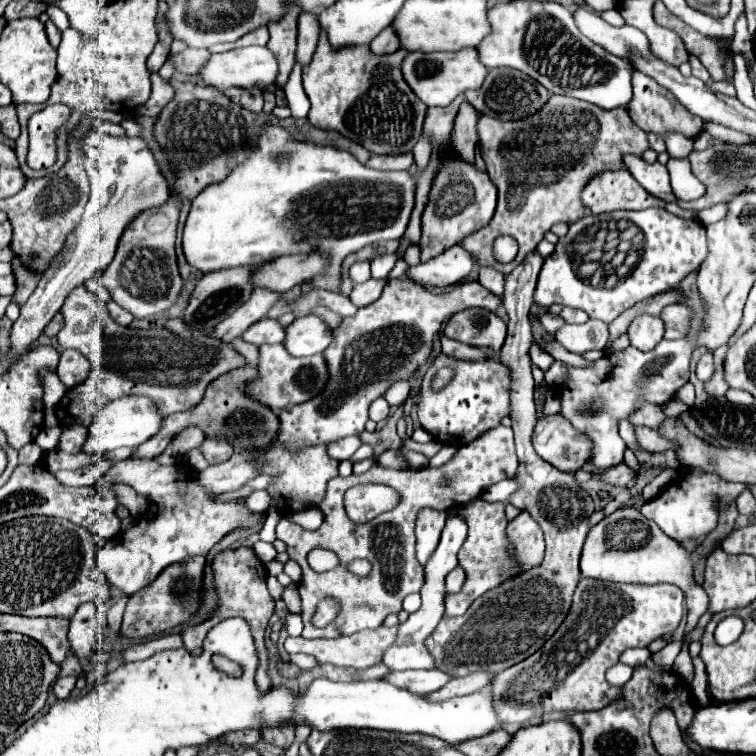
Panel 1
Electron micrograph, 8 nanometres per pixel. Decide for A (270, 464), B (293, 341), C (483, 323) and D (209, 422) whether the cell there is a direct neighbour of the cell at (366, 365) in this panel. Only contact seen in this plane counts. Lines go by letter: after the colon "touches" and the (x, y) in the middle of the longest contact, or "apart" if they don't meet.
A: touches (298, 450)
B: touches (330, 342)
C: touches (468, 308)
D: touches (278, 429)

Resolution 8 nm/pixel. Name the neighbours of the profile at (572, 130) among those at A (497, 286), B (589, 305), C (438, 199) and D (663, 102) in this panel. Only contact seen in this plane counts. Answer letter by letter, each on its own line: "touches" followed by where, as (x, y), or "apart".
A: touches (493, 268)
B: touches (578, 218)
C: touches (494, 210)
D: touches (635, 122)

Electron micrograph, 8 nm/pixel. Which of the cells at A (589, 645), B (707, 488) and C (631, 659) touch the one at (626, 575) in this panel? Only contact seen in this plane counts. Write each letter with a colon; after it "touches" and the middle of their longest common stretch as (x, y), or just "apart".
A: touches (635, 583)
B: touches (657, 525)
C: apart

